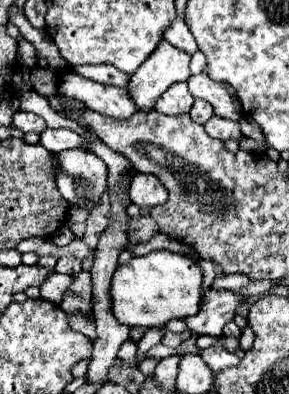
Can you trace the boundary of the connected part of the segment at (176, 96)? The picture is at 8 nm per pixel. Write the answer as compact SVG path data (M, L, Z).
M176 83L170 89L164 91L164 95L160 95L160 99L156 101L156 111L164 113L164 115L184 115L190 111L194 99L188 91L186 83Z

